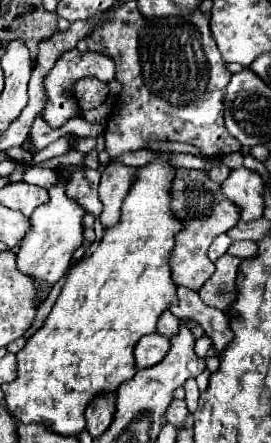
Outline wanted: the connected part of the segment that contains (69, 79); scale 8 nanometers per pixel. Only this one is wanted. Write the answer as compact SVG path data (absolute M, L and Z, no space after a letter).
M78 49L64 51L58 57L56 65L50 69L50 73L46 75L46 81L44 81L44 91L46 91L48 99L46 99L46 107L44 107L42 117L52 129L62 127L68 119L74 119L78 115L78 105L76 105L72 87L82 77L96 77L104 83L110 83L114 79L114 61L102 53L88 53L88 51L78 51Z

